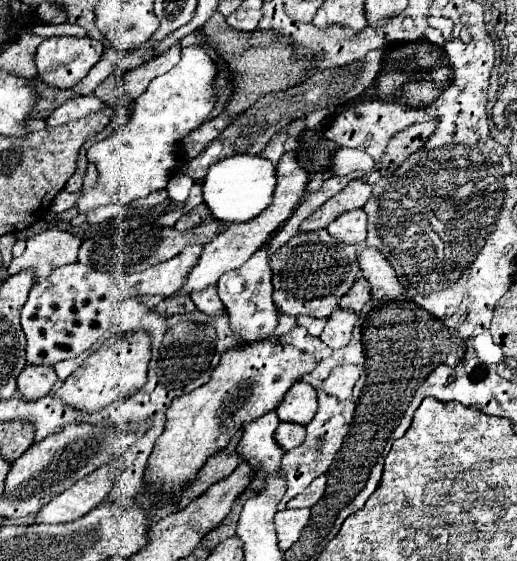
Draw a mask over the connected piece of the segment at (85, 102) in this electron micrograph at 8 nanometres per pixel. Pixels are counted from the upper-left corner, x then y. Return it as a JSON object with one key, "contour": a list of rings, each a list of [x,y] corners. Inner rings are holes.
{"contour":[[[78,96],[78,98],[70,98],[66,100],[60,108],[56,108],[48,118],[46,118],[46,126],[58,126],[64,124],[68,120],[76,120],[80,116],[90,114],[92,110],[100,110],[104,104],[96,98],[96,96]]]}

